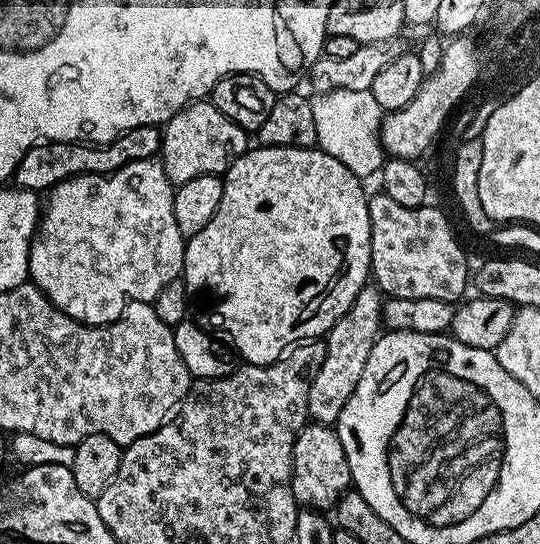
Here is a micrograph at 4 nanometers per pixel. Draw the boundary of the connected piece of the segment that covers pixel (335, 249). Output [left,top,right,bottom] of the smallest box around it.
[182,145,372,366]

